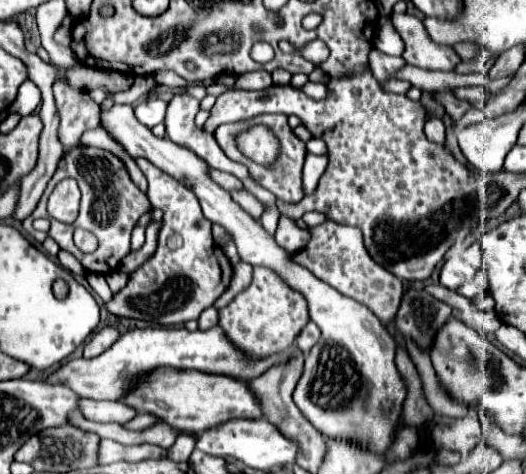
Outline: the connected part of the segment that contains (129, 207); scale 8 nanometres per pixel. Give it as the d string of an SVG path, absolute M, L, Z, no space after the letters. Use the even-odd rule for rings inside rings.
M73 147L73 149L69 149L69 151L63 153L63 157L61 157L61 161L59 161L59 167L57 167L53 179L49 181L49 185L47 185L47 189L45 189L45 193L43 193L39 205L37 205L37 209L35 209L35 211L23 221L23 229L25 229L35 241L39 241L39 243L43 243L47 237L55 239L57 245L59 245L61 249L69 251L71 255L75 255L75 259L77 259L87 271L107 275L107 273L115 271L115 269L121 265L121 261L131 253L131 229L135 227L137 219L139 219L149 207L151 207L151 205L149 205L147 195L141 193L141 191L135 187L135 183L133 183L131 177L129 177L129 171L127 171L125 163L123 163L117 155L113 155L113 153L105 151L105 149L99 149L99 147ZM65 177L73 177L73 179L79 183L79 189L81 189L81 211L79 211L79 217L77 217L75 223L71 223L71 225L67 225L67 223L59 223L59 221L53 221L53 219L49 217L49 221L51 221L51 229L49 229L47 233L43 233L43 231L35 231L35 229L33 229L33 221L35 221L37 217L45 217L45 219L47 219L45 203L47 203L49 191L53 191L53 187L55 187L61 179L65 179ZM77 227L95 233L95 237L99 239L99 249L97 249L95 253L89 253L89 255L87 255L87 253L81 253L81 251L75 247L75 243L73 243L73 231L75 231Z

